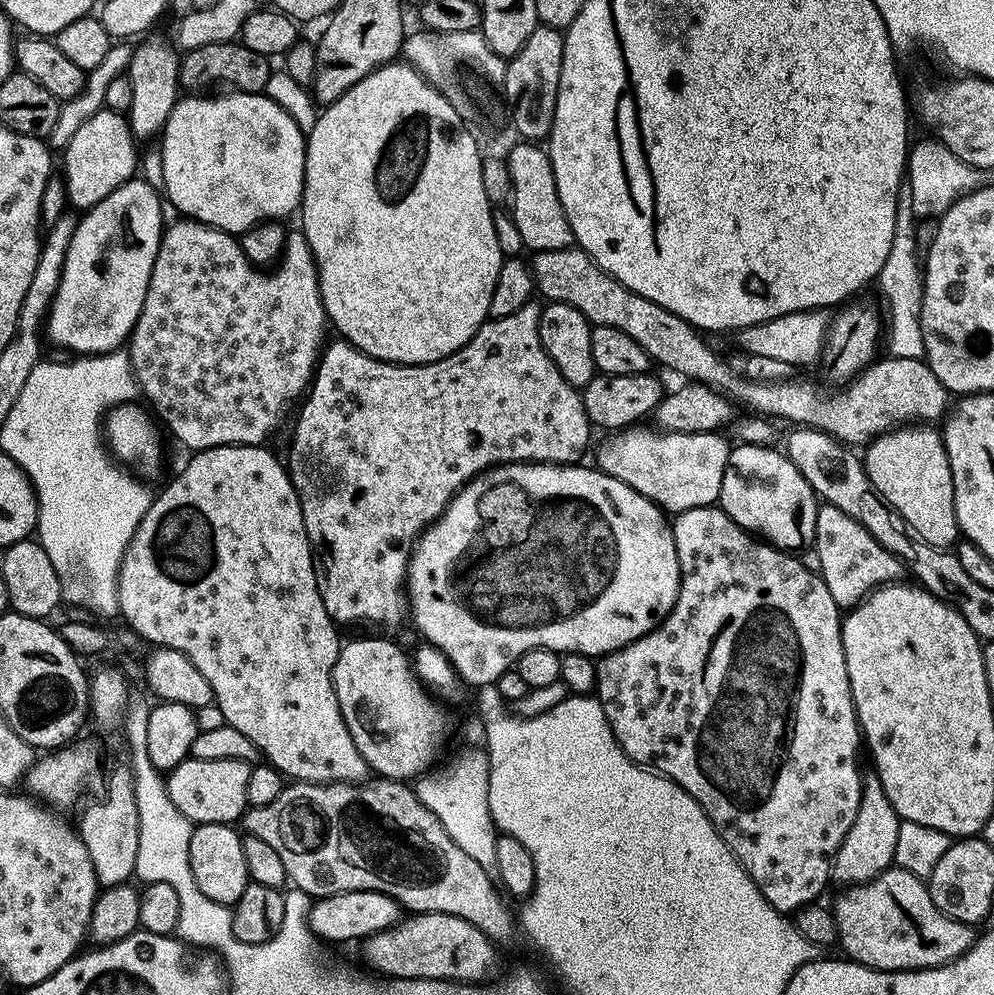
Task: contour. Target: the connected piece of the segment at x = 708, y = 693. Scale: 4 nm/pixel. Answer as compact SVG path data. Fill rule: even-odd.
M709 506L701 508L686 509L679 513L671 521L672 537L674 538L674 546L678 554L678 566L680 567L680 589L678 590L678 598L674 602L674 606L670 610L670 614L660 623L655 630L647 632L642 638L635 640L633 644L622 646L618 650L608 652L605 656L599 657L595 661L596 666L596 685L595 695L600 701L602 710L606 714L606 718L610 722L610 730L614 734L614 738L620 743L620 748L628 755L634 763L646 768L651 768L660 773L661 776L667 776L669 780L674 781L678 786L682 786L682 790L686 790L686 794L690 794L690 798L694 798L694 802L698 802L698 806L702 806L702 810L710 818L710 822L718 830L718 834L726 842L726 846L730 846L730 850L738 858L738 862L746 870L746 874L750 874L750 878L754 882L754 886L758 886L758 890L766 898L766 902L770 902L770 906L774 906L774 910L785 914L795 914L798 909L803 908L806 904L811 904L817 899L816 896L823 890L827 884L830 884L832 874L832 861L836 858L836 848L842 846L843 839L846 838L847 831L854 823L856 813L858 813L859 800L862 798L864 785L862 783L862 775L860 776L860 764L856 761L856 751L862 748L862 733L856 718L856 707L852 701L852 691L850 690L850 678L846 670L846 658L844 657L844 647L842 646L842 634L840 626L842 623L842 609L834 602L834 598L830 598L830 590L826 590L826 582L815 571L812 572L799 559L799 555L790 552L781 552L779 548L773 548L771 544L747 533L744 529L730 519L724 509L719 506Z

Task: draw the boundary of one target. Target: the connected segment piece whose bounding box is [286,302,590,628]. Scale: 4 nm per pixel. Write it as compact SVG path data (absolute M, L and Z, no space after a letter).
M529 302L506 318L489 318L476 331L474 338L466 342L466 346L438 362L429 364L387 364L384 360L375 360L365 352L359 352L343 338L336 338L332 345L329 343L323 349L310 387L299 405L301 408L296 416L296 429L292 432L292 457L287 457L286 464L290 469L292 485L296 487L300 499L308 541L312 543L312 550L318 561L320 593L326 610L337 625L377 624L380 628L396 628L403 620L409 619L410 601L406 595L406 577L414 547L413 541L443 514L444 507L475 476L495 468L497 464L576 464L579 461L579 456L588 444L588 415L581 393L571 388L566 378L562 378L562 374L558 374L558 366L554 366L550 354L546 354L542 346L538 334L540 309L539 303Z

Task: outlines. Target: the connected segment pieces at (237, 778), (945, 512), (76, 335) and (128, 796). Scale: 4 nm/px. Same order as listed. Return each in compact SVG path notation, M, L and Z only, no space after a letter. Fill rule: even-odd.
M214 758L213 760L181 761L166 776L168 797L193 825L231 824L235 825L249 807L246 785L250 783L253 765L246 760L234 758Z
M913 422L884 432L863 449L862 459L876 495L897 517L923 543L951 549L961 535L954 510L954 482L944 437L932 428L924 422Z
M133 178L126 181L122 186L118 186L110 194L106 194L106 198L102 198L102 202L98 202L90 209L87 209L79 217L77 229L74 230L73 237L70 238L69 249L66 250L65 264L62 266L61 280L58 282L56 293L53 294L51 308L48 309L46 319L46 336L53 340L60 348L69 348L69 353L79 354L80 356L101 356L104 352L115 352L127 341L131 330L136 325L136 319L140 316L140 311L144 305L144 299L148 293L148 283L150 282L150 274L154 270L154 258L160 249L160 238L162 229L165 227L166 219L160 213L160 200L162 204L162 196L159 191L155 192L146 181L141 178Z
M127 767L116 768L108 776L108 797L84 808L78 823L78 835L94 862L96 877L104 888L127 884L136 876L138 862L138 802L134 798L132 774Z

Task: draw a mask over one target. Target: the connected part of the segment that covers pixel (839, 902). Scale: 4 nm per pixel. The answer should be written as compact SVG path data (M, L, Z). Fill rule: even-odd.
M899 866L886 869L864 884L845 887L841 892L844 893L834 903L839 947L844 947L843 955L847 959L865 964L868 968L877 968L880 972L914 972L917 968L950 964L972 948L978 935L973 925L958 922L938 910L938 906L934 906L934 898L930 898L927 883Z

